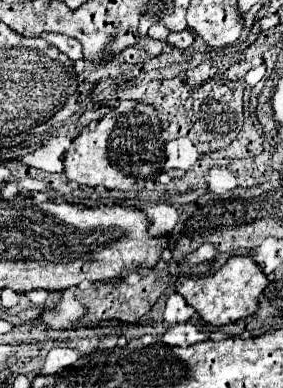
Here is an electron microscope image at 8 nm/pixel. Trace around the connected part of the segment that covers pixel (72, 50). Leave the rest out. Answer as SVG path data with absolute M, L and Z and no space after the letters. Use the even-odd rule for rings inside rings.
M45 32L41 34L47 42L51 42L53 46L57 46L63 54L67 54L71 60L81 60L83 52L81 52L81 44L75 38L69 38L65 34L53 34L53 32Z

